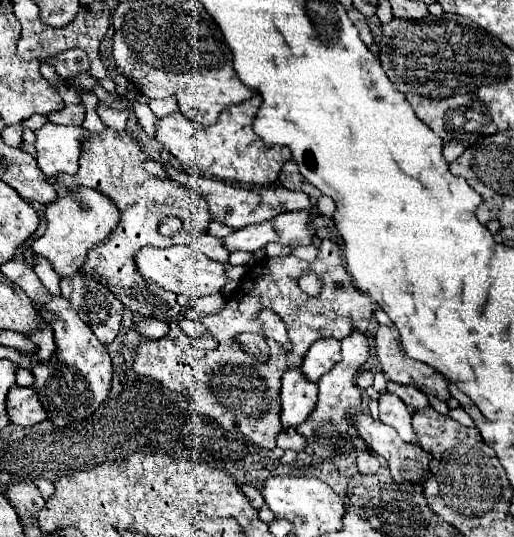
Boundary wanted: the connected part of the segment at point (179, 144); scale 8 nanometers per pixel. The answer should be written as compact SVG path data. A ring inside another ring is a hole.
M255 95L239 105L231 105L223 109L219 121L209 127L193 123L191 119L183 117L183 113L167 115L157 123L157 141L163 143L183 165L199 169L207 177L249 187L273 185L283 163L291 159L291 151L287 147L267 147L263 139L253 133L253 119L261 101L261 95Z

